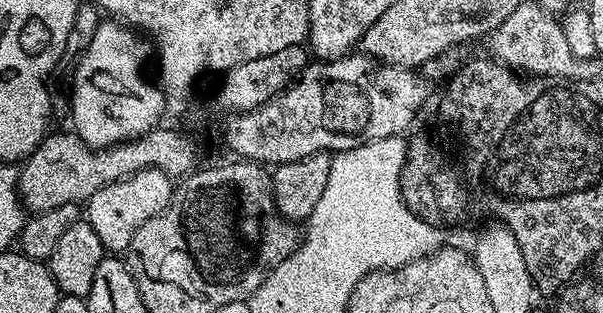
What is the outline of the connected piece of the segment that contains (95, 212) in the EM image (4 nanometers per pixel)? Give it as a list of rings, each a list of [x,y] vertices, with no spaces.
[[[145,168],[123,180],[104,186],[104,190],[96,190],[92,198],[85,201],[84,220],[96,230],[103,249],[110,254],[125,253],[132,242],[132,234],[148,222],[156,214],[160,214],[170,204],[176,187],[175,181],[167,174],[155,168]]]

